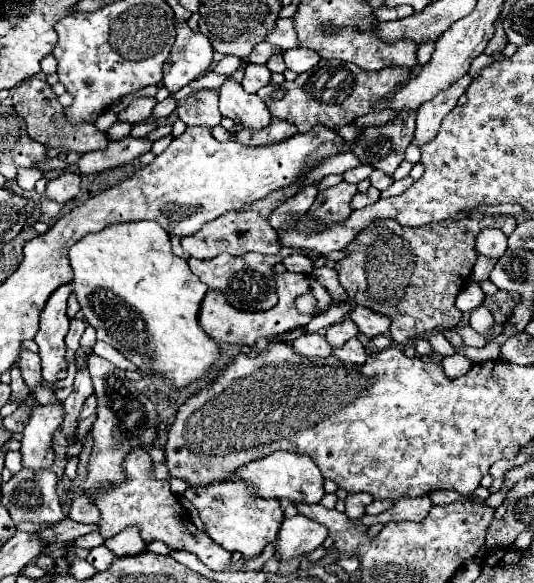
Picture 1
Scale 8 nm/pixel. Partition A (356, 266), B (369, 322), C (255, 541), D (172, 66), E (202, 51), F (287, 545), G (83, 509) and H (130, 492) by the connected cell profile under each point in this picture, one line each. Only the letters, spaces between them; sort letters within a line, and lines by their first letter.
A
B
C
D E
F
G
H

